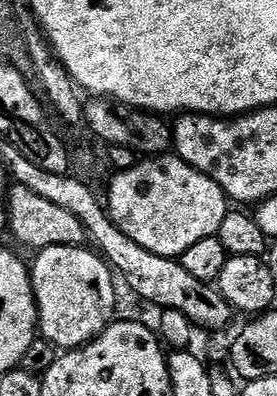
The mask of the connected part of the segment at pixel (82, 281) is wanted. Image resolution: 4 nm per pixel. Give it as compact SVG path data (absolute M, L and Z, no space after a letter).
M50 245L48 249L40 249L34 254L35 262L29 265L31 286L35 292L35 306L39 309L38 332L49 339L60 350L78 349L87 345L99 334L107 330L108 325L116 320L115 313L115 281L116 274L98 252L77 245Z

